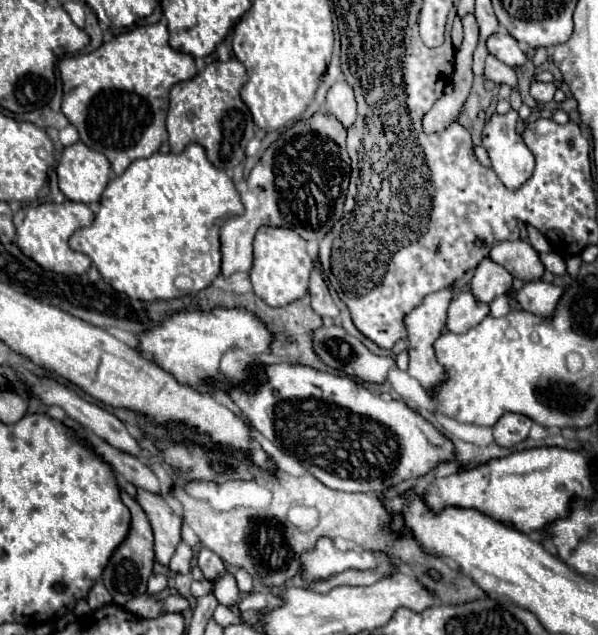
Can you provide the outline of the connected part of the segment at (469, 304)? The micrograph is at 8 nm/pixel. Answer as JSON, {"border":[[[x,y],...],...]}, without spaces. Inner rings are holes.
{"border":[[[461,291],[449,305],[447,311],[447,331],[453,333],[465,333],[471,327],[479,325],[489,315],[489,307],[475,301],[471,291]]]}

